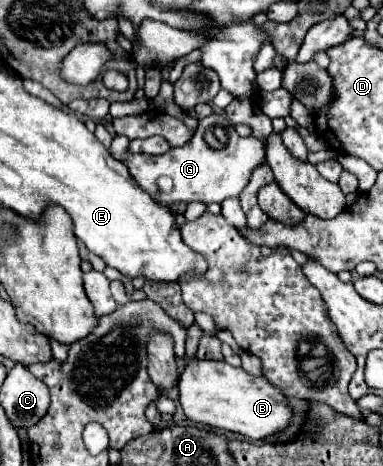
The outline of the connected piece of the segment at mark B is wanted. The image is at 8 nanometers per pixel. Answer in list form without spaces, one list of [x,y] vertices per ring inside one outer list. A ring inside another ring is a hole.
[[[190,360],[180,374],[178,392],[188,420],[236,432],[250,440],[266,440],[284,432],[294,414],[286,396],[264,376],[252,376],[222,360]]]

